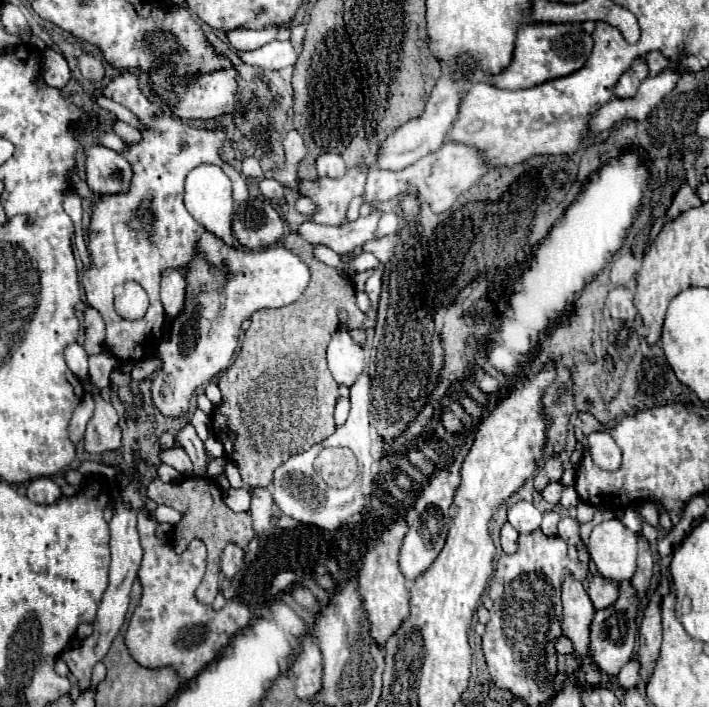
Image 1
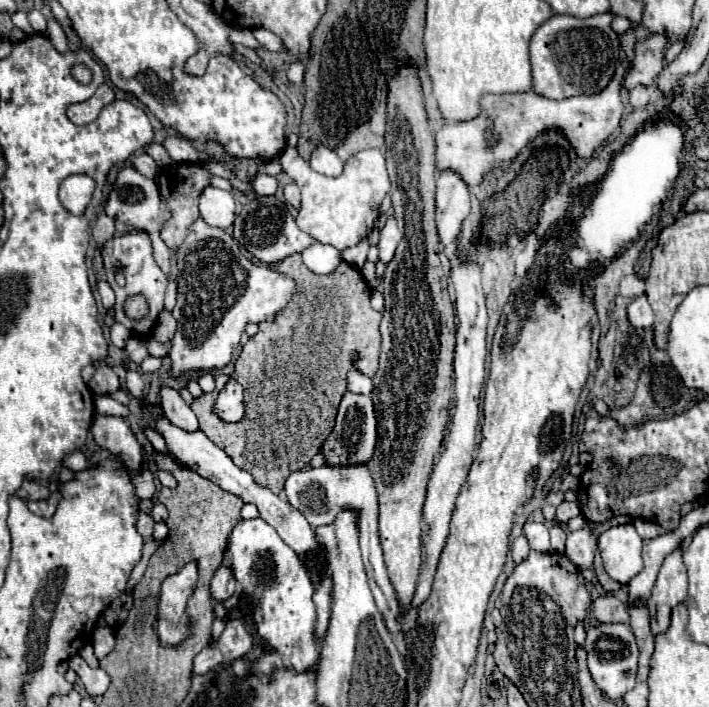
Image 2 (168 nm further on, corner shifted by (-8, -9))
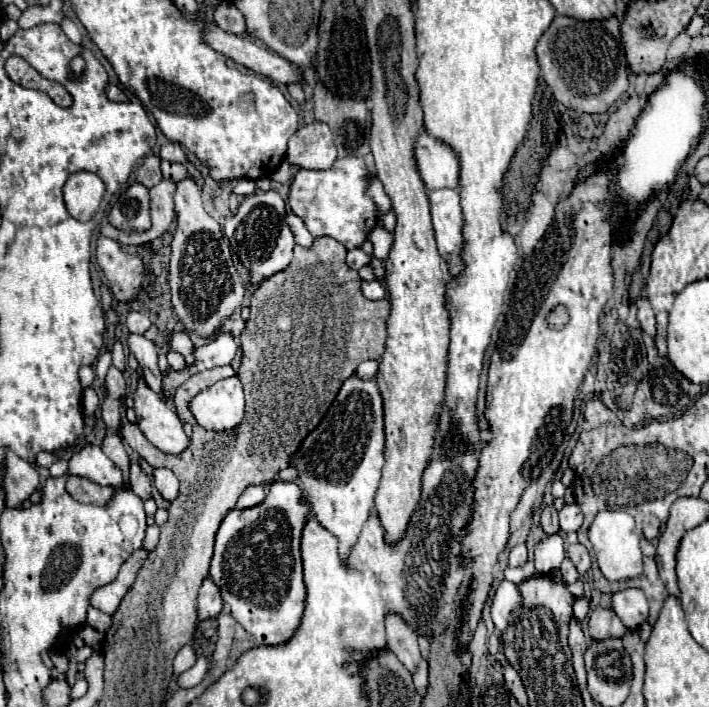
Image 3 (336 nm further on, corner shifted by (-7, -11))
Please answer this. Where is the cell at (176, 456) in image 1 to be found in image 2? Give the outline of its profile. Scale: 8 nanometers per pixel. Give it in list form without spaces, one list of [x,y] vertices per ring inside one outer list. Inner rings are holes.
[[[144,426],[142,432],[144,432],[144,436],[152,442],[152,446],[154,446],[158,452],[168,452],[168,450],[166,450],[166,444],[164,444],[164,438],[162,438],[158,432],[154,432],[154,430],[148,428],[148,426]]]

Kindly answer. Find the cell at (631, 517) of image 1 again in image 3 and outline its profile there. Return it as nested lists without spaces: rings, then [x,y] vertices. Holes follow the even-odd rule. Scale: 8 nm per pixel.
[[[625,588],[613,594],[611,608],[617,612],[627,628],[637,628],[649,616],[649,602],[639,588]]]

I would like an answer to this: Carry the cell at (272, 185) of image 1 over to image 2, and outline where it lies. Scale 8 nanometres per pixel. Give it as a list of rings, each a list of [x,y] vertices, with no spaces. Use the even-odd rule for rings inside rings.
[[[256,174],[256,178],[252,180],[252,192],[258,196],[274,196],[276,186],[276,178],[268,174]]]

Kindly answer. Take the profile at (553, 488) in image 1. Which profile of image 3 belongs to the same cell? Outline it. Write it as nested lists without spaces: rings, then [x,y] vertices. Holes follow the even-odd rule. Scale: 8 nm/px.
[[[565,504],[559,510],[559,524],[561,524],[563,532],[577,532],[583,524],[581,508],[577,504]]]

